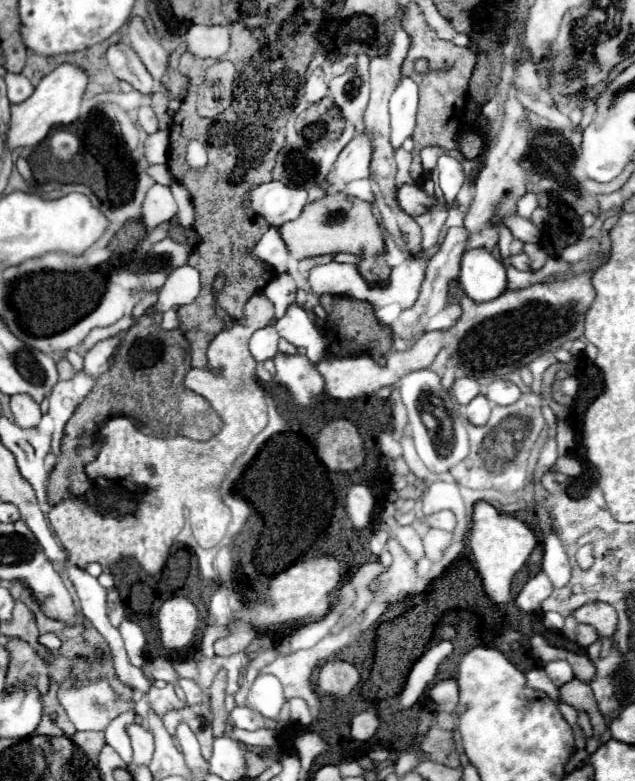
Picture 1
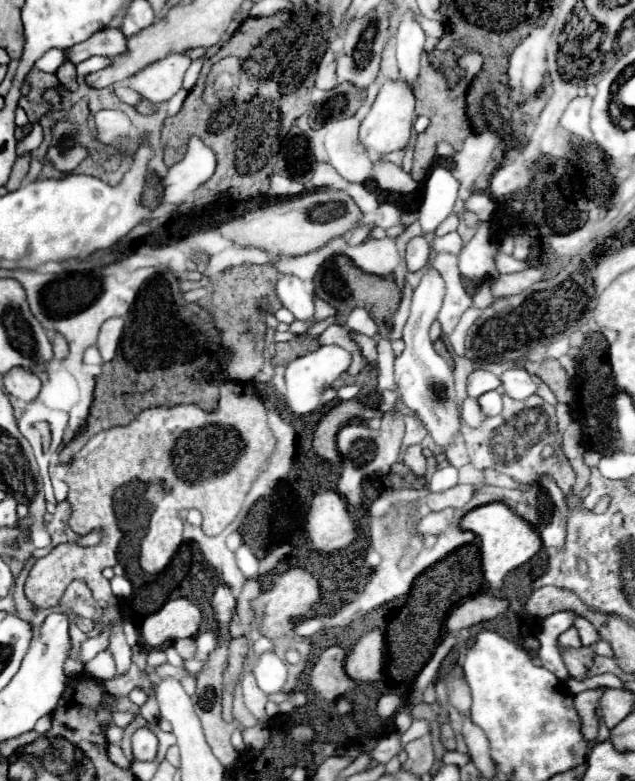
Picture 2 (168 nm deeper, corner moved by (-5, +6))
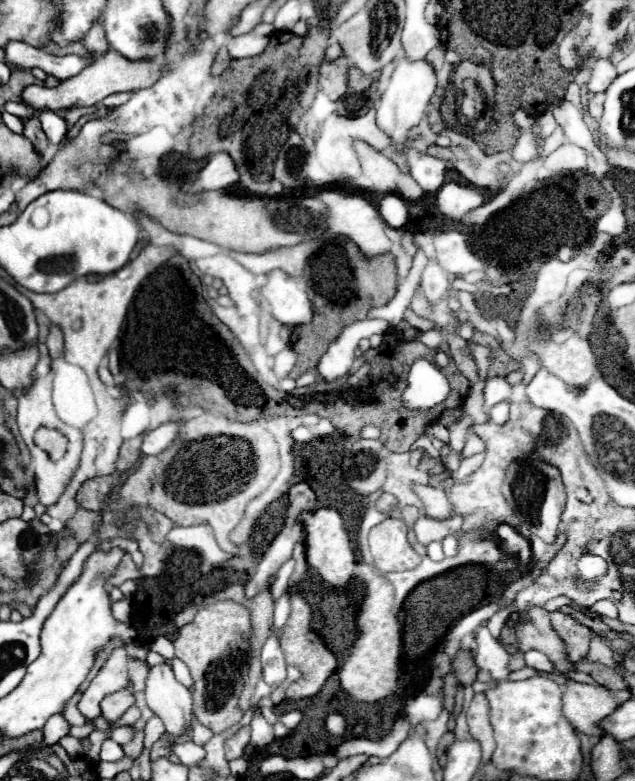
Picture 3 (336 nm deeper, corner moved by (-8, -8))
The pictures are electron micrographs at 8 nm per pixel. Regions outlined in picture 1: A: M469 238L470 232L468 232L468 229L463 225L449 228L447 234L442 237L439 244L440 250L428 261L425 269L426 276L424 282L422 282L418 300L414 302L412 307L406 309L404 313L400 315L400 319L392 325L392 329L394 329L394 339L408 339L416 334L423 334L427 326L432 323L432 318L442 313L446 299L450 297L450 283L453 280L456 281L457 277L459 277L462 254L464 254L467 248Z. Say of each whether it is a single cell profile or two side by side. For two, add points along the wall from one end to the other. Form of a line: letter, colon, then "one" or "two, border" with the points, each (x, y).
A: one

